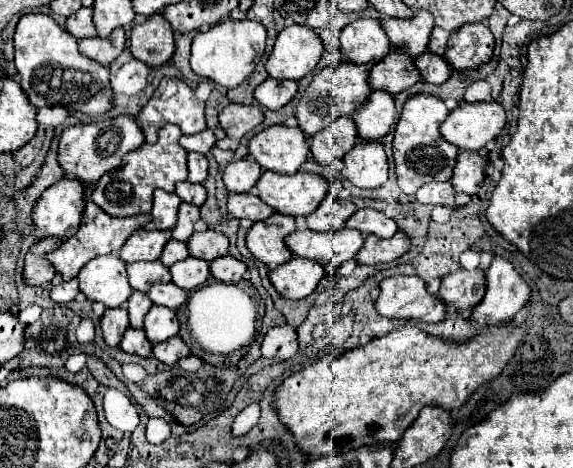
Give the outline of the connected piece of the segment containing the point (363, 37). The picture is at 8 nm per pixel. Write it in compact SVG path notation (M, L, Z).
M359 18L343 28L341 52L347 62L373 66L391 52L391 44L387 42L387 36L377 20Z

